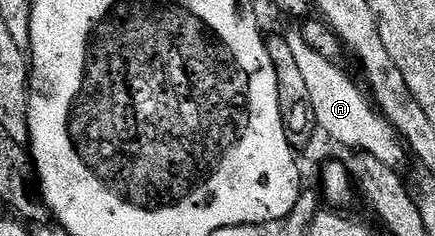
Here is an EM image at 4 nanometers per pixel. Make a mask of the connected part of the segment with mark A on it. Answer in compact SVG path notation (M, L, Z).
M299 30L287 32L290 43L290 53L294 53L294 62L302 72L302 81L310 92L310 105L314 105L314 117L317 128L324 131L336 143L344 147L356 147L357 152L372 157L378 157L382 165L390 165L397 169L403 168L405 148L395 131L388 124L388 120L376 109L369 96L356 85L347 75L347 70L338 65L330 65L329 61L320 57L304 38Z

